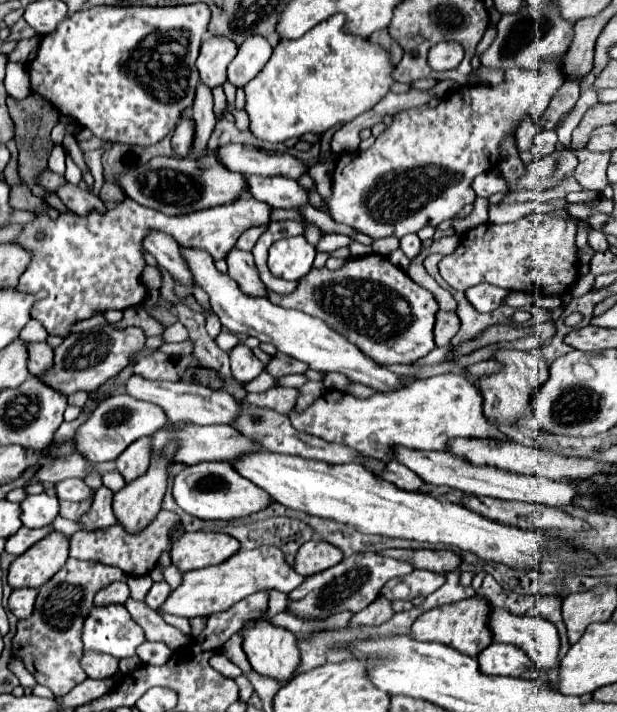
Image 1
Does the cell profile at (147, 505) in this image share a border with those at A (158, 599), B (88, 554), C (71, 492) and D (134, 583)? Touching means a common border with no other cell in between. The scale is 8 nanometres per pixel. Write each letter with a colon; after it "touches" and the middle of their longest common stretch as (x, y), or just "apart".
A: apart
B: touches (142, 531)
C: apart
D: apart

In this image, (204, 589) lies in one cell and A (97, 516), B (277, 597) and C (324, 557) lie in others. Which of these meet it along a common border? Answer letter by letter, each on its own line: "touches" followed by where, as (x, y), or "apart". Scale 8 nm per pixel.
A: apart
B: touches (278, 590)
C: touches (297, 572)

